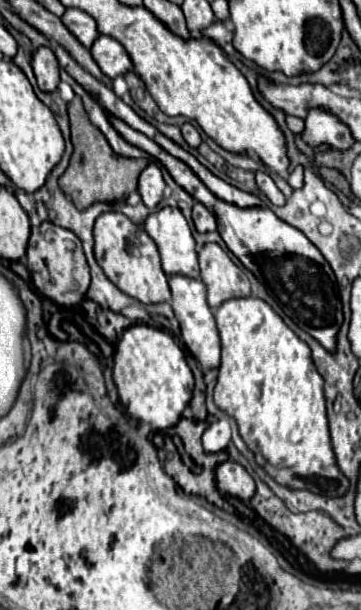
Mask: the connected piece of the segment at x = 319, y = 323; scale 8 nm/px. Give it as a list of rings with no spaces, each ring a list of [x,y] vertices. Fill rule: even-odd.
[[[111,117],[111,123],[129,143],[147,151],[155,159],[159,159],[169,171],[169,175],[175,179],[175,183],[181,185],[195,201],[203,203],[217,217],[219,235],[223,237],[229,251],[267,287],[267,291],[277,299],[283,313],[291,317],[291,321],[299,329],[303,329],[313,339],[317,339],[327,351],[335,353],[337,333],[343,323],[343,305],[341,305],[339,287],[337,287],[333,269],[329,267],[325,257],[319,253],[319,249],[299,229],[279,219],[267,207],[239,209],[235,205],[229,205],[217,199],[183,161],[169,155],[163,147],[159,147],[155,141],[151,141],[143,133],[131,129],[121,119]]]

